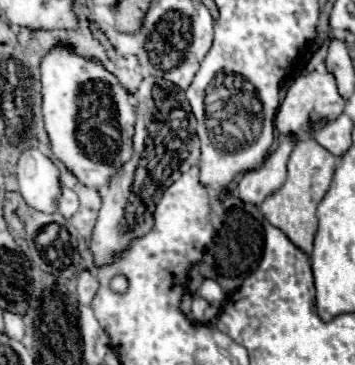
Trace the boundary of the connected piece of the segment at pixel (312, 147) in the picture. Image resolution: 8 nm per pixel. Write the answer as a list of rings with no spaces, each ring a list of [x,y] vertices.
[[[313,138],[299,140],[287,162],[285,184],[271,196],[267,196],[265,202],[261,204],[261,212],[265,214],[265,218],[283,234],[287,234],[287,238],[307,254],[313,252],[313,238],[317,234],[315,210],[331,184],[333,172],[335,172],[335,156],[327,148],[323,148]]]

